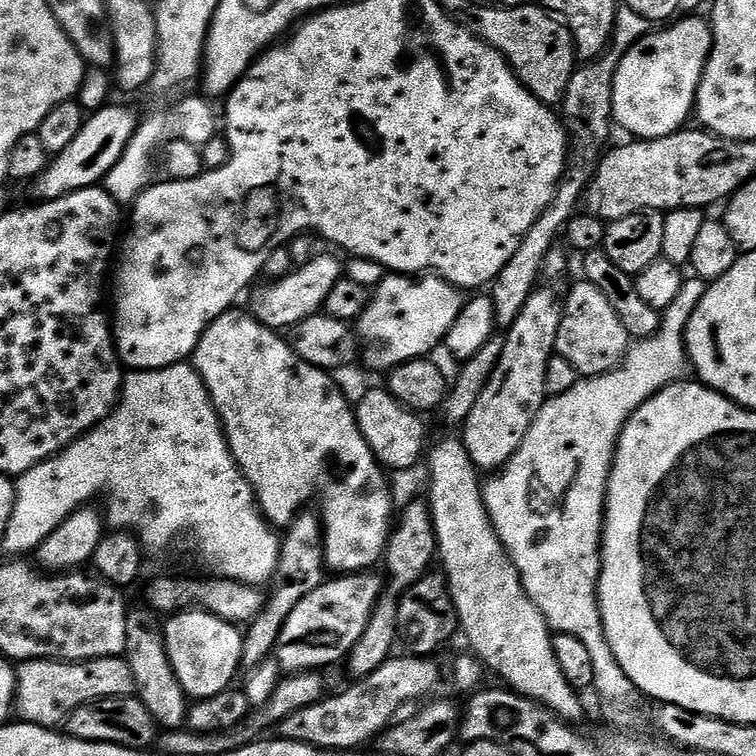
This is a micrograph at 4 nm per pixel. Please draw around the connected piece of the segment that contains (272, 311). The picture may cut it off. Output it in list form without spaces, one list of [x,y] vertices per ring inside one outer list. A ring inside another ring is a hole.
[[[313,256],[312,260],[289,272],[288,275],[264,282],[268,284],[262,285],[261,288],[253,287],[250,292],[251,315],[256,317],[258,323],[265,324],[273,330],[290,329],[298,322],[302,322],[302,318],[317,315],[323,309],[330,290],[342,279],[342,264],[333,256]]]

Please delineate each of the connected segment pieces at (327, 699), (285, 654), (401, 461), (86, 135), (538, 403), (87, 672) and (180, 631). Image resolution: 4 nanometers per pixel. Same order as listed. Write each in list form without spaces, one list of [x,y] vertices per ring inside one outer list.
[[[396,654],[382,662],[378,670],[368,676],[359,677],[345,692],[340,692],[337,696],[325,695],[324,699],[316,704],[306,706],[302,710],[294,710],[294,714],[280,721],[279,739],[308,744],[311,748],[321,750],[333,748],[336,752],[342,751],[343,748],[356,748],[367,740],[375,741],[388,731],[407,704],[431,697],[431,692],[440,684],[440,668],[435,664],[435,659],[403,655]]]
[[[340,574],[335,578],[325,579],[314,594],[306,594],[298,606],[286,618],[286,626],[282,626],[282,634],[278,634],[274,659],[281,673],[295,674],[313,670],[327,669],[327,664],[336,664],[343,661],[354,650],[354,646],[362,638],[366,626],[370,622],[376,602],[382,595],[382,580],[376,574]]]
[[[378,387],[366,394],[362,400],[355,405],[356,421],[362,430],[362,438],[370,446],[374,458],[379,462],[381,468],[396,472],[404,472],[412,468],[416,463],[421,463],[426,452],[424,444],[424,424],[419,415],[404,408],[383,387]]]
[[[109,103],[107,106],[93,111],[87,117],[74,137],[74,142],[66,146],[58,155],[51,157],[48,168],[31,181],[32,200],[43,202],[45,200],[57,200],[71,192],[77,192],[83,188],[95,188],[114,170],[114,162],[122,158],[130,138],[136,133],[138,116],[135,116],[128,108],[120,104]]]
[[[540,286],[530,294],[530,298],[526,298],[526,306],[522,306],[518,318],[512,323],[512,327],[507,329],[504,336],[504,349],[498,358],[498,366],[494,366],[494,374],[490,374],[478,402],[474,402],[474,410],[470,410],[470,418],[462,426],[464,445],[477,469],[499,470],[503,468],[518,450],[518,446],[522,446],[530,426],[536,420],[536,415],[540,413],[540,408],[546,399],[544,391],[546,366],[548,359],[554,355],[561,311],[558,296],[556,300],[555,294],[550,289]]]
[[[124,656],[94,658],[73,662],[71,660],[26,660],[15,665],[16,669],[16,703],[14,712],[25,724],[37,724],[43,728],[59,729],[78,706],[90,704],[93,700],[135,696],[134,673],[130,671]]]
[[[178,612],[175,616],[171,617],[163,625],[162,631],[164,633],[164,641],[166,642],[166,650],[168,651],[168,657],[170,658],[170,666],[174,670],[174,674],[178,678],[178,682],[182,686],[184,693],[193,701],[205,700],[206,698],[214,698],[214,694],[222,694],[228,688],[233,687],[234,681],[232,680],[236,676],[236,671],[241,671],[242,665],[240,663],[242,646],[244,645],[244,637],[241,629],[234,624],[226,623],[222,618],[217,616],[211,616],[209,612]]]

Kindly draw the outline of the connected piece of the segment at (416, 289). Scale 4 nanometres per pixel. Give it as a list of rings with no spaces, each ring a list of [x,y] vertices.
[[[388,274],[371,289],[368,305],[354,321],[354,331],[363,345],[362,360],[371,371],[387,373],[407,360],[419,360],[445,343],[454,318],[464,309],[466,296],[455,284],[435,274],[411,280],[408,274]]]

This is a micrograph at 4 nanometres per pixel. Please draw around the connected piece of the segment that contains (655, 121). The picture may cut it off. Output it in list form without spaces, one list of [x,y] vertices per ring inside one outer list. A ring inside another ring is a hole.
[[[680,18],[659,30],[649,32],[622,58],[612,87],[612,120],[619,127],[621,124],[629,132],[629,137],[641,140],[662,138],[666,134],[679,132],[689,123],[696,107],[696,91],[712,49],[709,21],[692,19],[696,18]]]

